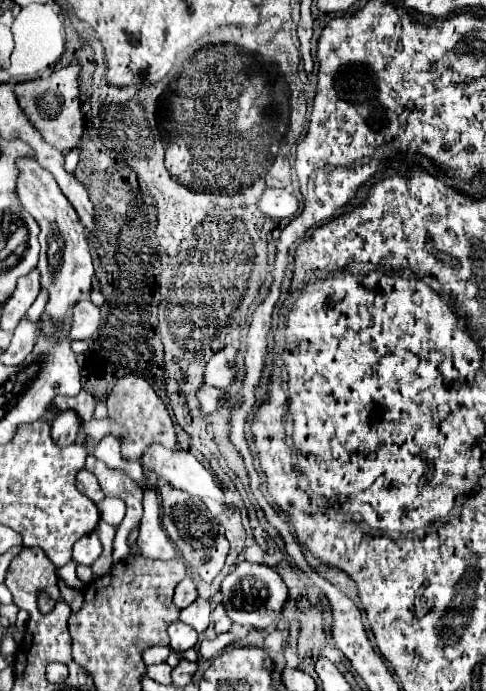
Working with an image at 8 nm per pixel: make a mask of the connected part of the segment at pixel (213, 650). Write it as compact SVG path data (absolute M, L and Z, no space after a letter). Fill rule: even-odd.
M231 633L220 634L215 639L205 639L201 642L201 656L205 659L213 659L235 640L236 637Z

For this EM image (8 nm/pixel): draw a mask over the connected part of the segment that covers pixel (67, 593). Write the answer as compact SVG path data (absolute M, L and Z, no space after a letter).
M59 583L59 587L61 587L61 595L65 597L67 605L69 605L73 611L79 611L79 607L83 605L83 595L81 595L79 591L71 591L71 589L67 589L63 583Z

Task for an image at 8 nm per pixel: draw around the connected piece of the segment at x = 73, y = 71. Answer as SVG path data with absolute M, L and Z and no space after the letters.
M71 63L69 67L59 69L51 73L49 77L41 77L27 83L17 83L13 87L19 107L23 109L31 125L41 133L45 143L49 143L61 153L67 153L79 147L81 135L83 135L83 115L81 115L81 105L79 105L77 75L79 75L79 67L77 63Z

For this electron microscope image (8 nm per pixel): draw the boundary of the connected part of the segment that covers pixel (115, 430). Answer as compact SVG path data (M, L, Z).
M125 375L115 379L105 403L109 409L109 417L103 421L85 423L89 453L93 453L95 443L105 435L113 435L119 439L123 459L139 459L147 443L161 443L171 449L177 447L177 437L175 437L175 429L173 429L173 421L169 417L167 405L159 399L159 395L153 391L153 387L145 379L137 375Z

